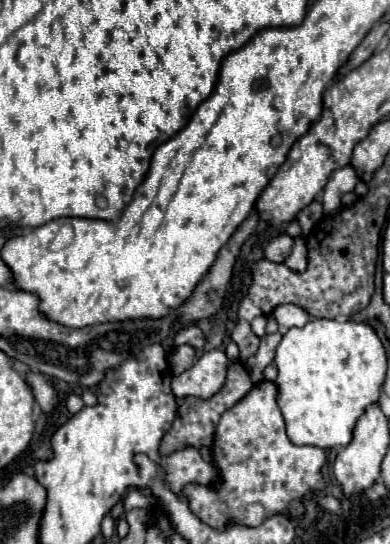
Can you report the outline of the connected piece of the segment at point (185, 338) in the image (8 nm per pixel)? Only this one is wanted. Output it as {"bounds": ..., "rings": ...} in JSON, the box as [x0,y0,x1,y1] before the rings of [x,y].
{"bounds":[174,324,204,348],"rings":[[[190,324],[190,326],[182,328],[174,336],[174,346],[180,346],[180,344],[190,344],[194,348],[202,348],[204,346],[204,334],[202,334],[202,330],[196,324]]]}

